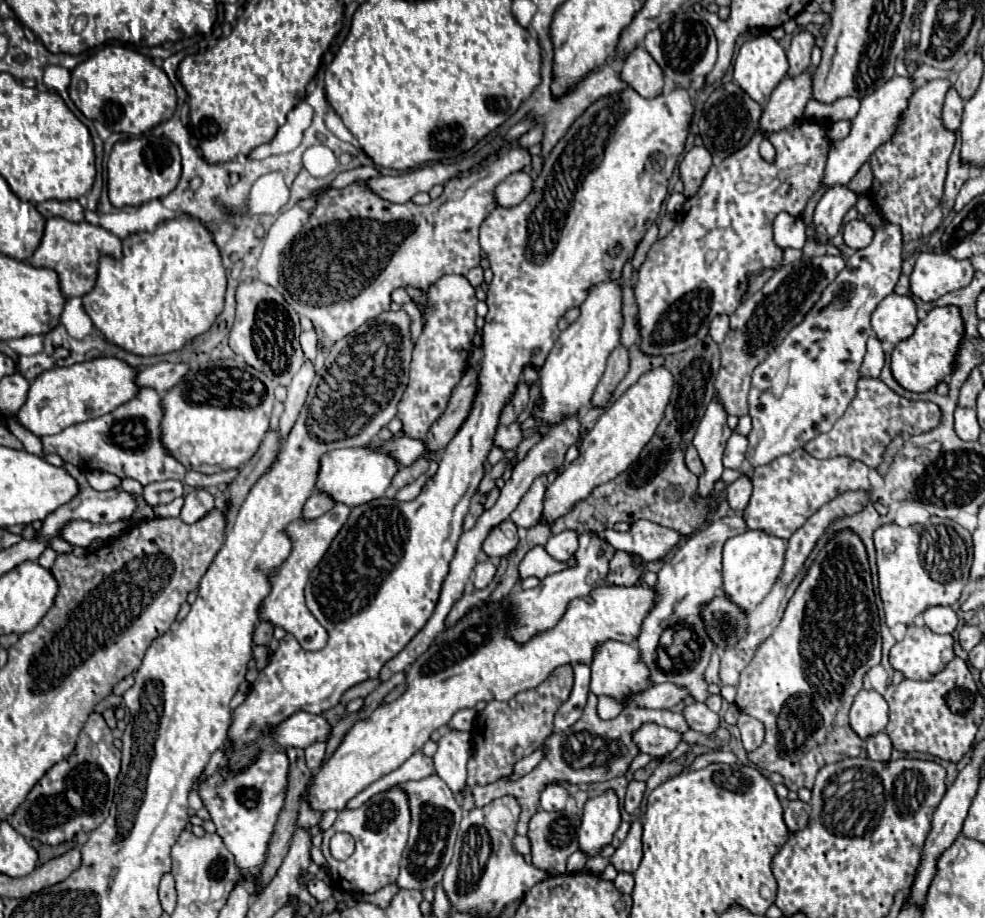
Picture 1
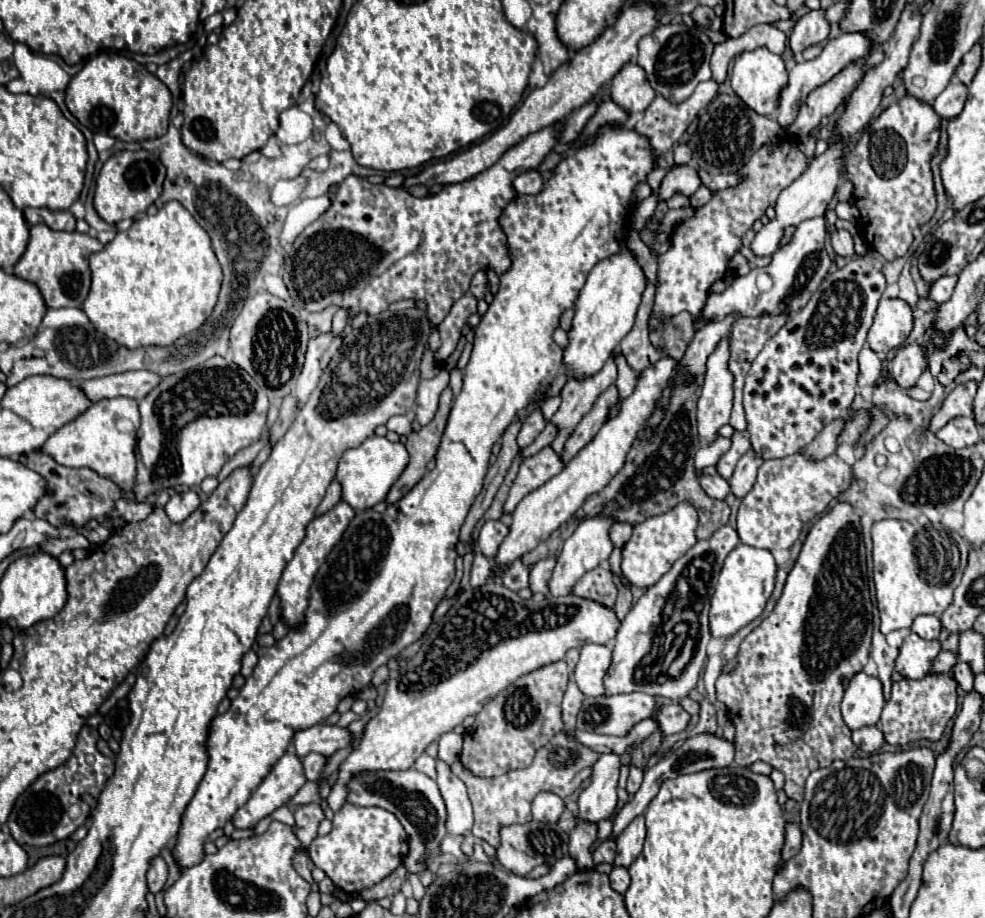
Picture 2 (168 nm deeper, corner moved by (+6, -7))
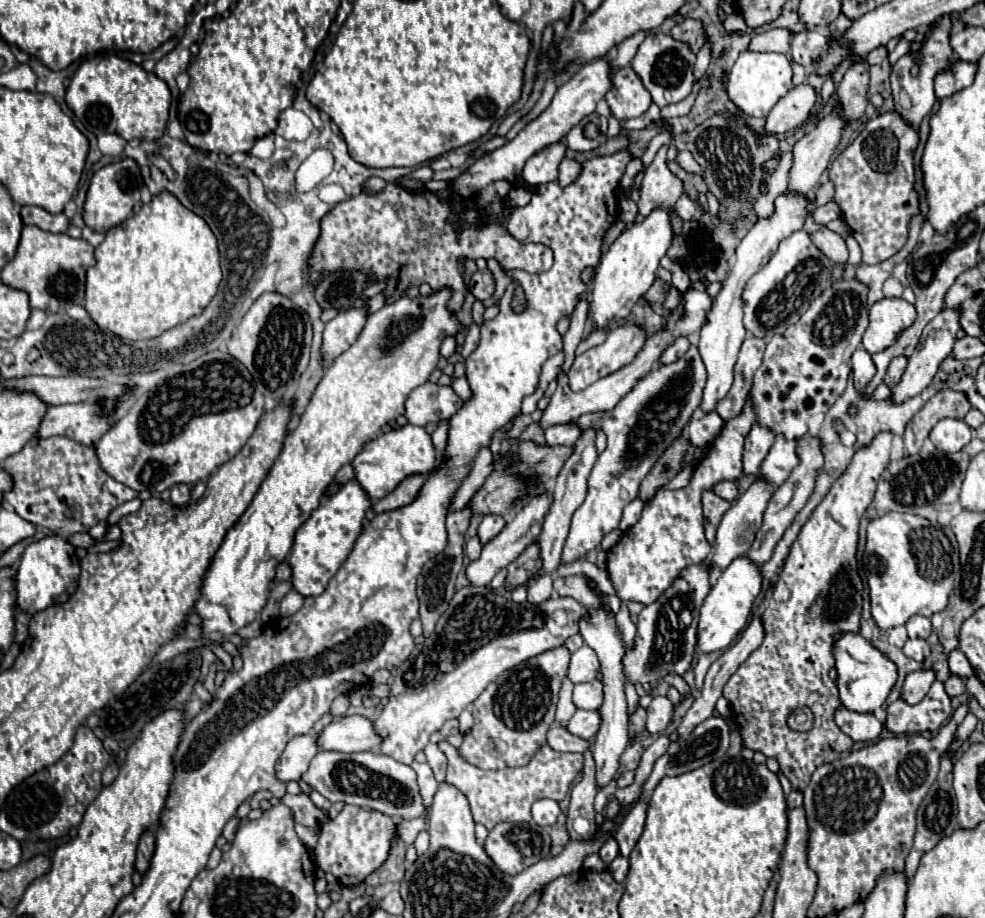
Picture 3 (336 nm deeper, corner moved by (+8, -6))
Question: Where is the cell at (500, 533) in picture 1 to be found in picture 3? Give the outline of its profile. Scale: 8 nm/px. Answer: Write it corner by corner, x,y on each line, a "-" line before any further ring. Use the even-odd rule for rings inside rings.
485,515
483,521
479,523
479,539
485,545
487,541
491,541
495,535
501,533
501,529
505,527
505,519
501,515

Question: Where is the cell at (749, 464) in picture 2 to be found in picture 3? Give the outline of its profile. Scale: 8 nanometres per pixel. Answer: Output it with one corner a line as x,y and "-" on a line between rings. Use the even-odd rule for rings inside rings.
755,423
745,439
745,453
743,453
743,473
757,475
761,461
767,457
771,445
775,441
775,433
765,429
763,425

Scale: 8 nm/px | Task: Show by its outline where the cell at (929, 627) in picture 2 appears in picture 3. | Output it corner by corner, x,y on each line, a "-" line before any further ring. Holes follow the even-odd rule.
913,615
913,617
907,621
907,631
909,631
909,637
911,637
911,639
915,639
915,637
927,639
929,633
931,633
931,621
929,621
927,617

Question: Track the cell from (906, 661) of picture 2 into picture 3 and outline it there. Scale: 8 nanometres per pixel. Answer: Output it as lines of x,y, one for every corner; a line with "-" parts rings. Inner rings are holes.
907,639
903,653
915,661
923,661
929,657
929,645
925,639

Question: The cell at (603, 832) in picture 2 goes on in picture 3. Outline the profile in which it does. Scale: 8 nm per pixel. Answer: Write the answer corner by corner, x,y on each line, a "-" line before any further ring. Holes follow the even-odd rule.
609,783
607,787
603,787
603,789
597,791
597,795
595,795
595,811
597,811
597,813
603,811
603,807
605,807
605,803
607,803
607,797
613,795
615,789
617,789
615,783

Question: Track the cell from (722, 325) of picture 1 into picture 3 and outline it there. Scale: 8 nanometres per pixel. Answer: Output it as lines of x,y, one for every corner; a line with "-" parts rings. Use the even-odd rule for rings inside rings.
695,345
689,347
683,359
653,369
641,379
631,393
627,393
619,405
605,413
588,413
575,419
583,431
599,427
607,435
607,449
599,453
597,463
589,475
589,491
581,507
573,515
571,531
563,549
563,563
577,561
595,551
605,533
617,529
621,513
627,503
637,497
637,489
645,479
645,473
655,465
657,457
669,449
669,445
681,437
693,411
701,405
707,371

